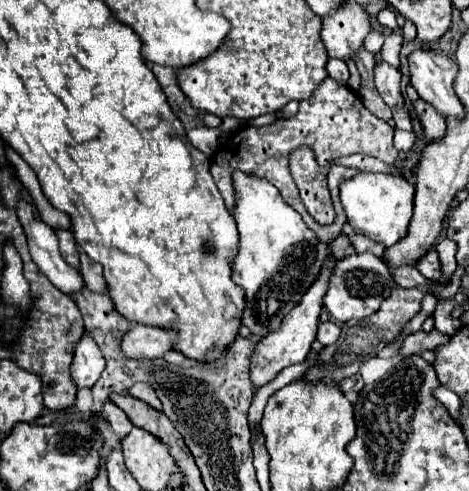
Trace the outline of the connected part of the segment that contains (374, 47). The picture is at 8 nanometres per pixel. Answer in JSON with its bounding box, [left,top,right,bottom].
[365,28,385,54]

